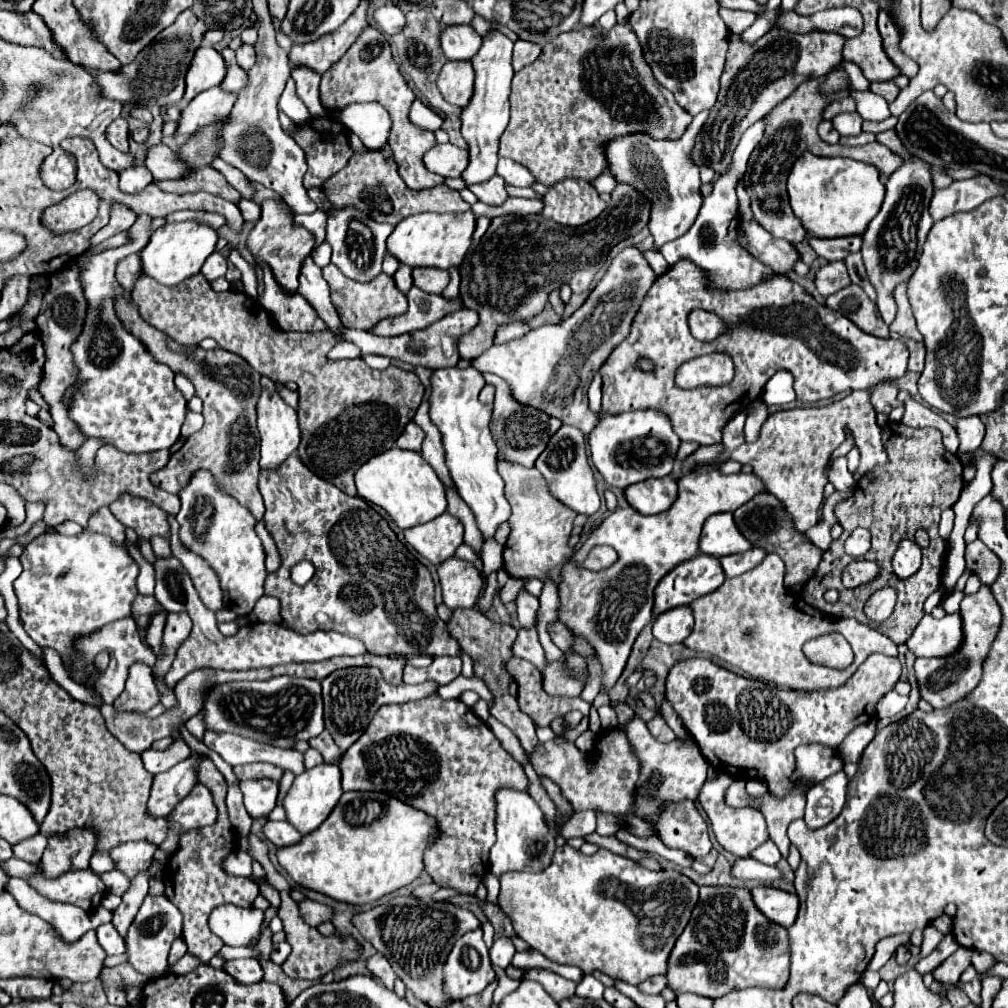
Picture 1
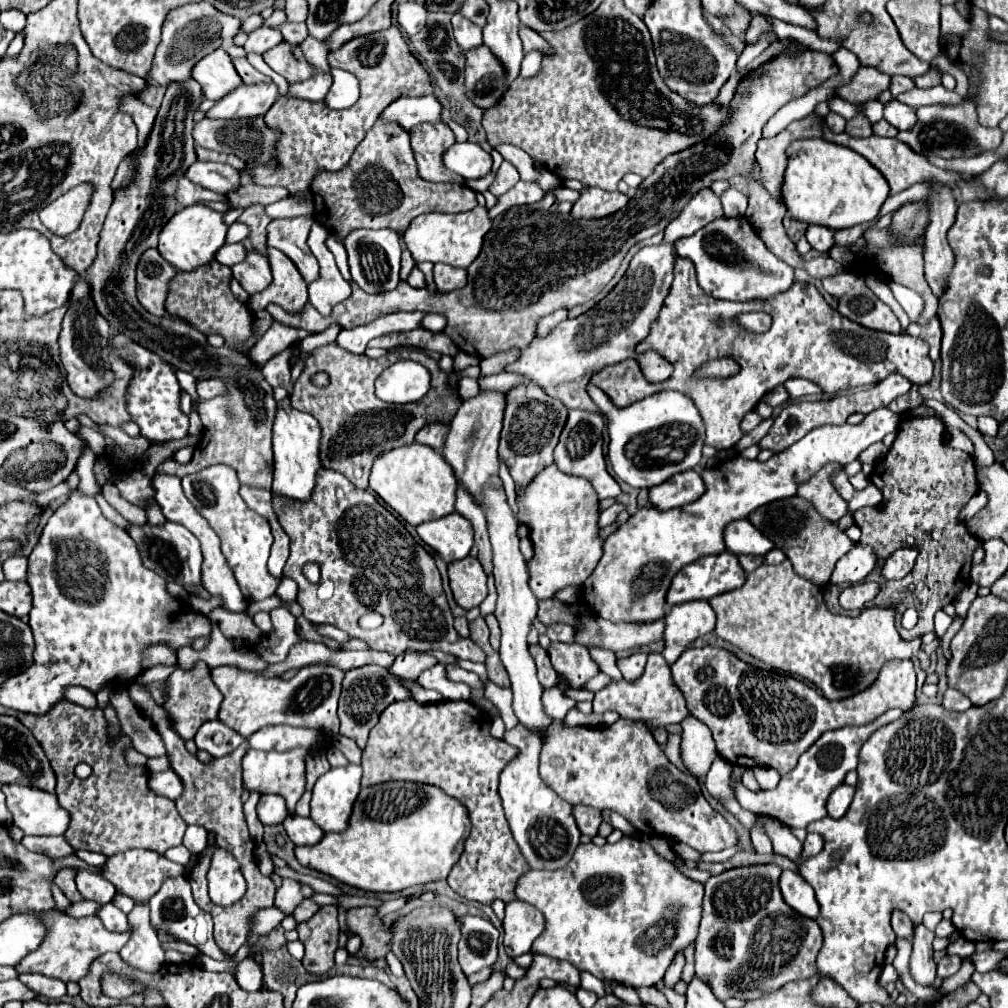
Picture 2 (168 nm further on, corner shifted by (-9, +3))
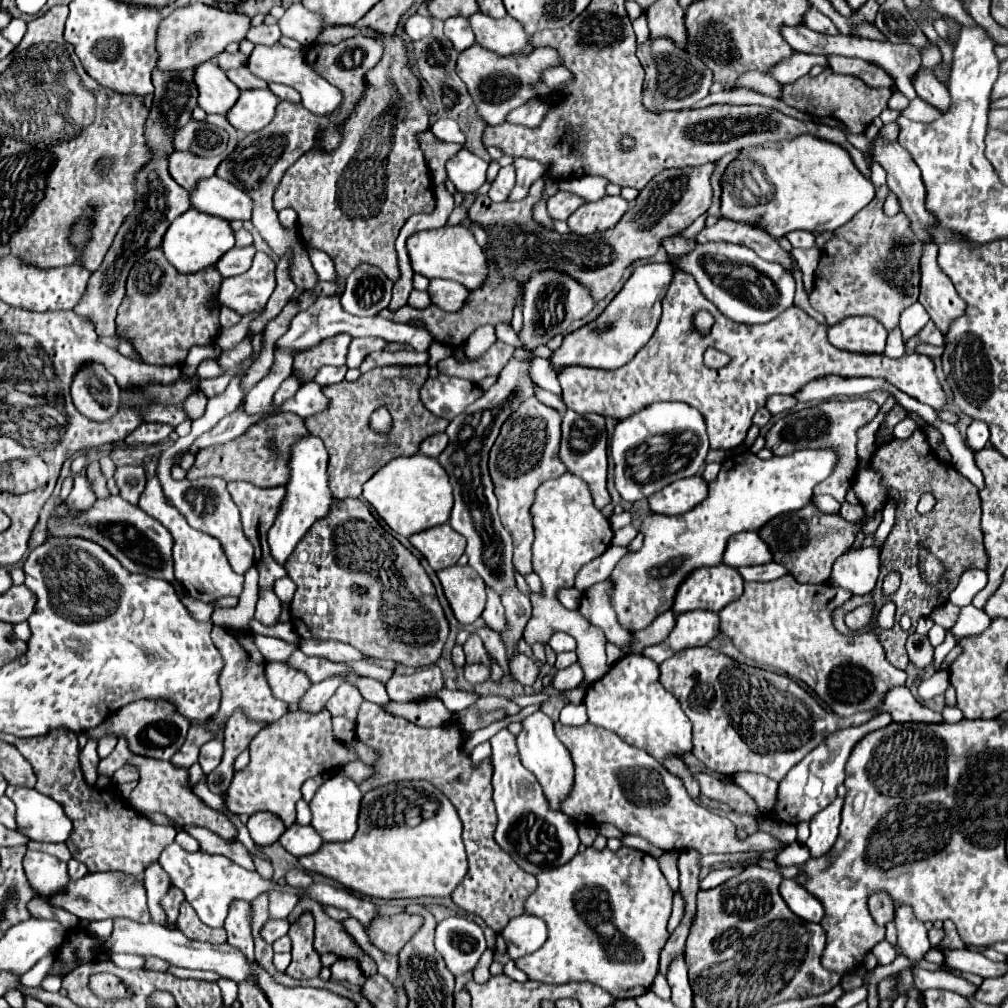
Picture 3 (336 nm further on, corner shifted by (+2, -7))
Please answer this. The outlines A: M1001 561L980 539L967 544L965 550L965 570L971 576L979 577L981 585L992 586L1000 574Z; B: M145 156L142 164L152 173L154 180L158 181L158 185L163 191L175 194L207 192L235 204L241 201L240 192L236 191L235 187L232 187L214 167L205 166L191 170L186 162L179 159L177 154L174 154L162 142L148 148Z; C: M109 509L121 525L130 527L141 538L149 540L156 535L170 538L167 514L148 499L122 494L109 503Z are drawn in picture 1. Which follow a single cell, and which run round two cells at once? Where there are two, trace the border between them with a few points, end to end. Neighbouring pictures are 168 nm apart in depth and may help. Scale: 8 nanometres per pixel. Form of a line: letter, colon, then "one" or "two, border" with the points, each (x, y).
A: one
B: two, border (191, 170), (183, 178), (160, 179), (158, 181)
C: one

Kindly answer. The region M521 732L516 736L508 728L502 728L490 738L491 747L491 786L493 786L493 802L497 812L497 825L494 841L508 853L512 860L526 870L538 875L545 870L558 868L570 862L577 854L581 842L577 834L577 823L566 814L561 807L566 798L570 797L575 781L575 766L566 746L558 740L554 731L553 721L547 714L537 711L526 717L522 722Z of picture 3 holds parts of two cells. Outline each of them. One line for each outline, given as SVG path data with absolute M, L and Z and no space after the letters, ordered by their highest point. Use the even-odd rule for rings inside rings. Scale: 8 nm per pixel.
M537 711L522 722L521 732L517 737L517 748L522 765L538 780L542 787L543 797L550 809L560 812L566 798L570 797L575 781L575 766L566 746L558 740L553 721L547 714Z
M502 728L489 740L491 747L491 786L497 812L494 841L508 853L512 860L526 870L538 875L545 870L558 868L570 862L577 854L581 842L577 823L566 814L556 812L547 805L538 780L522 765L517 748L517 737L508 728Z

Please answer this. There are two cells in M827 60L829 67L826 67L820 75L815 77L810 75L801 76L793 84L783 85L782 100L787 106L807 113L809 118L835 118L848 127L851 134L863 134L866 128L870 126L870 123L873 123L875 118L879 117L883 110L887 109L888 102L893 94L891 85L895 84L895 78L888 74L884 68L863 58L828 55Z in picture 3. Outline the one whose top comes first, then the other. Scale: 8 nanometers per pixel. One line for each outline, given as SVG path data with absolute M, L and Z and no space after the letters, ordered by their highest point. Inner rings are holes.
M828 55L827 60L835 74L855 76L872 88L891 87L895 84L895 78L884 68L863 58Z
M832 69L825 70L815 77L801 76L793 84L783 85L782 100L792 108L805 112L809 118L831 117L842 122L851 134L863 134L866 128L888 107L892 97L891 87L872 88L860 78L846 74L835 74Z

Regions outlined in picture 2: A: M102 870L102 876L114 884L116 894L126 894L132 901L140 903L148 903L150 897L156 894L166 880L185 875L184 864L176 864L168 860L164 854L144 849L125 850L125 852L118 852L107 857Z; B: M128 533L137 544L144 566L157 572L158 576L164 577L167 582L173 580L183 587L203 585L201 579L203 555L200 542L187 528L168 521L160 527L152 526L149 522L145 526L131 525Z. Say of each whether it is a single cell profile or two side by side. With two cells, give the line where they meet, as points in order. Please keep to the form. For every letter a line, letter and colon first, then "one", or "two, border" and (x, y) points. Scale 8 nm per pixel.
A: one
B: one

